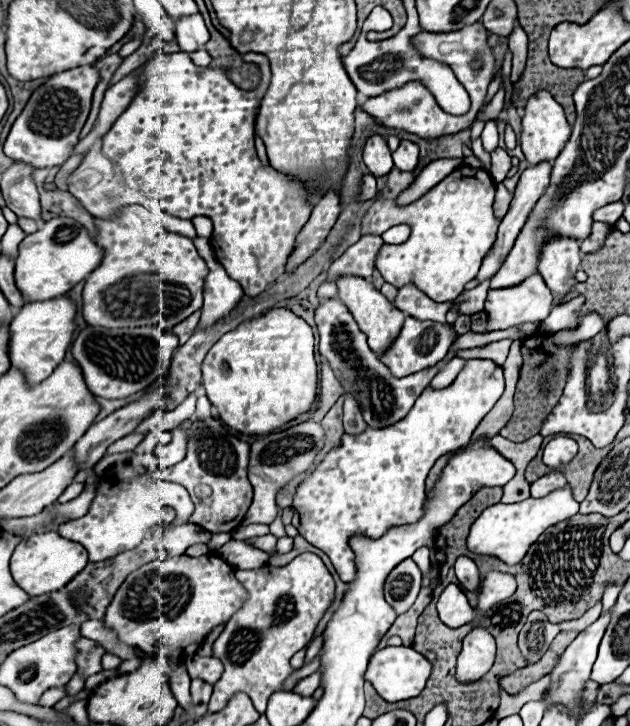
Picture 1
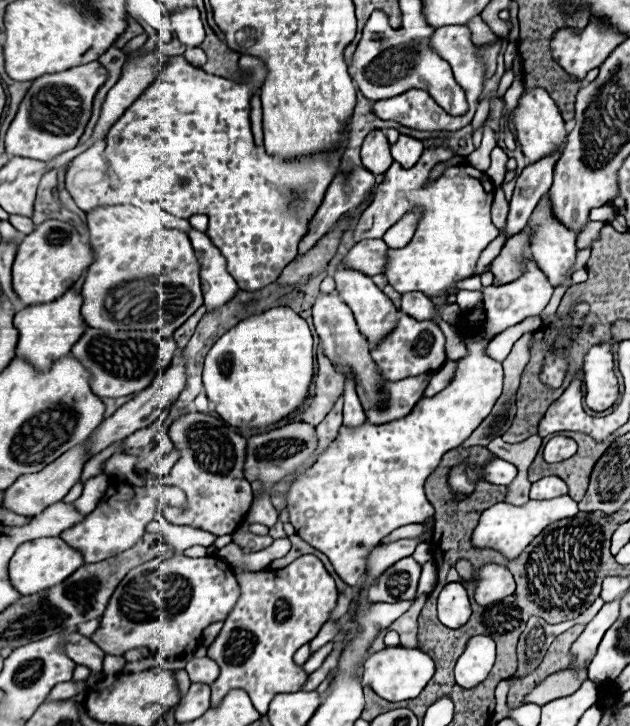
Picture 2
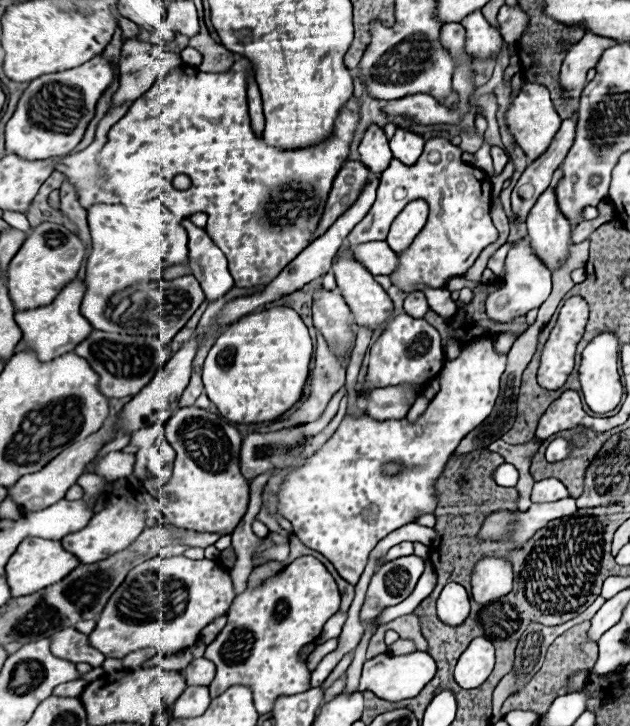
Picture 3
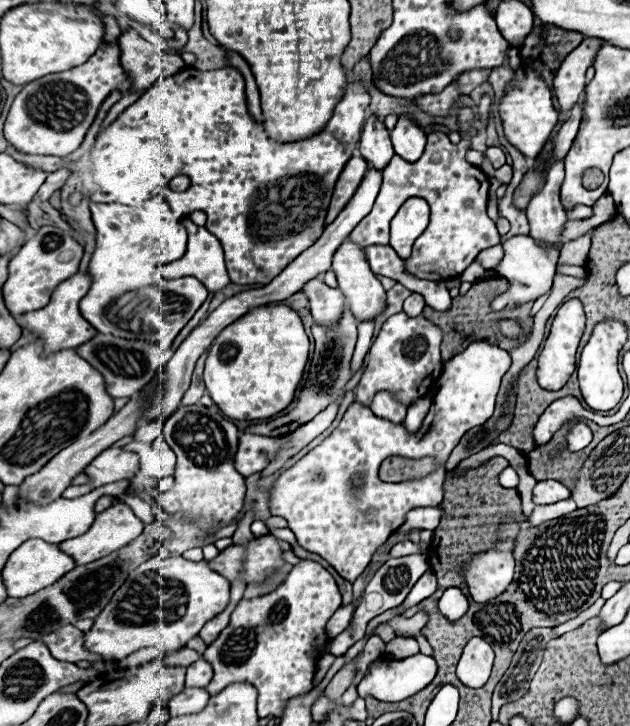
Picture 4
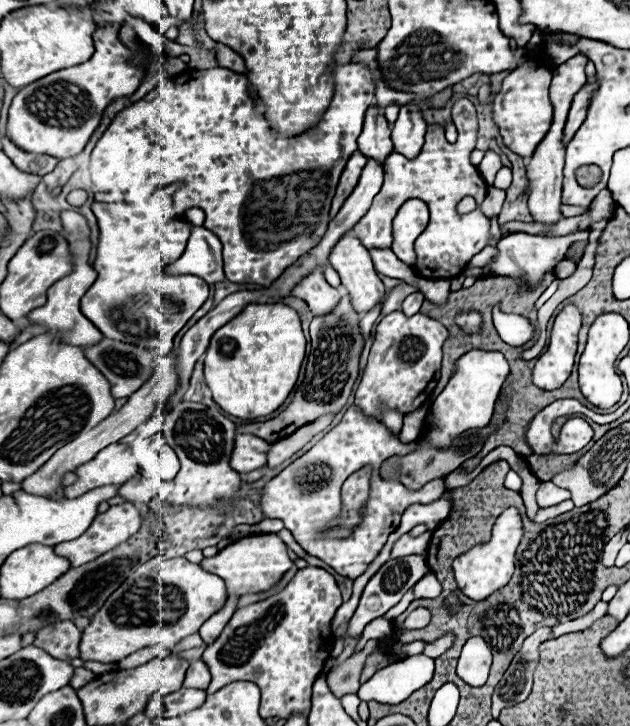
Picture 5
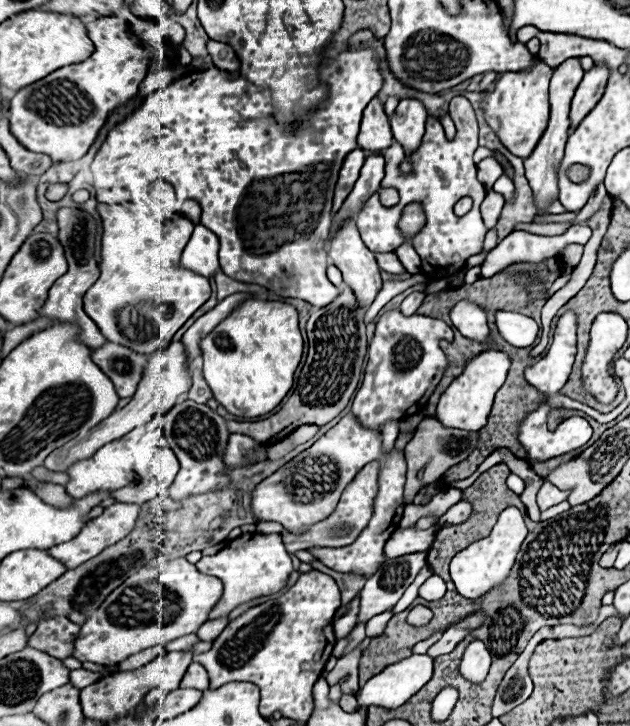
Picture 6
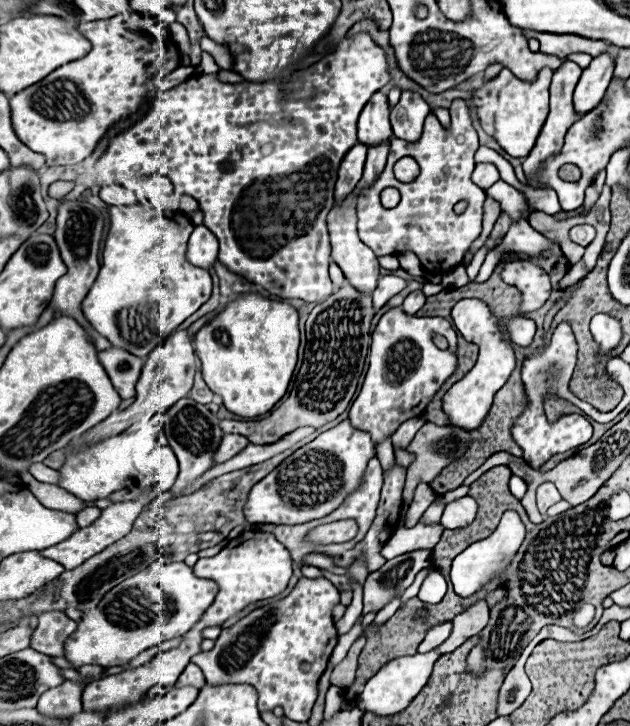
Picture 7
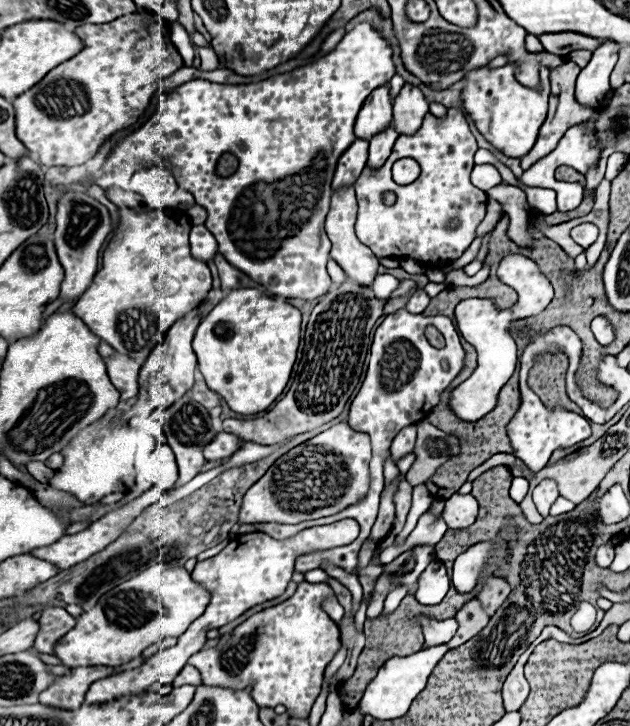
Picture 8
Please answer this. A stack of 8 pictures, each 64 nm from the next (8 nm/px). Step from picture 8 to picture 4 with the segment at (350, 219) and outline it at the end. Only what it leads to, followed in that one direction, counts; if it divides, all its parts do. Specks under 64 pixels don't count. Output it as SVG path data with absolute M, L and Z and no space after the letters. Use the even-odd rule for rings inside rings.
M346 240L346 242L336 250L336 254L334 254L332 270L334 270L334 274L336 274L338 288L344 292L346 304L348 304L350 312L356 316L358 322L374 320L374 318L378 318L378 316L386 310L386 290L382 288L380 280L372 274L368 262L364 260L362 248L360 248L358 244L352 244L350 240Z

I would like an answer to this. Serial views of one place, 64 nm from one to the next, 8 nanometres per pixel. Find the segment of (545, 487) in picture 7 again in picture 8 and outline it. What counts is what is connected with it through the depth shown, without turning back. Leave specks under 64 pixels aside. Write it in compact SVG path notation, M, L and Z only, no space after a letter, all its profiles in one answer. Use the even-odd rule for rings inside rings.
M542 480L542 482L534 488L532 498L534 498L534 504L536 504L538 512L540 512L542 516L548 516L550 506L552 506L552 504L556 502L556 498L558 498L556 482L554 482L554 480Z

